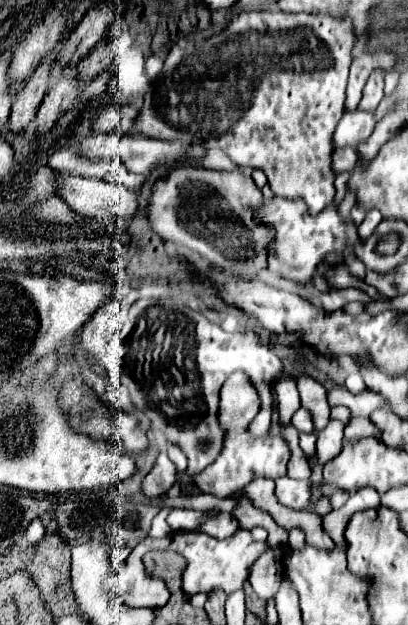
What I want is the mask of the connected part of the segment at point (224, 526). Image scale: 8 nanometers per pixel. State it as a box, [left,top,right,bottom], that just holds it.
[201,511,239,539]

